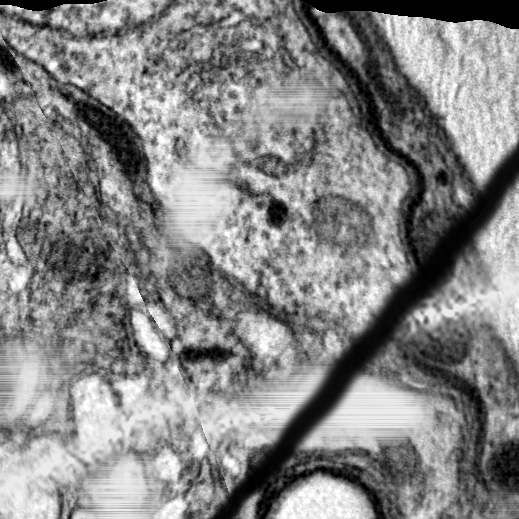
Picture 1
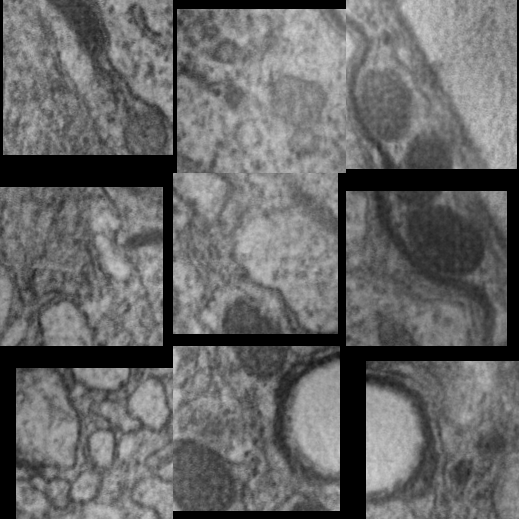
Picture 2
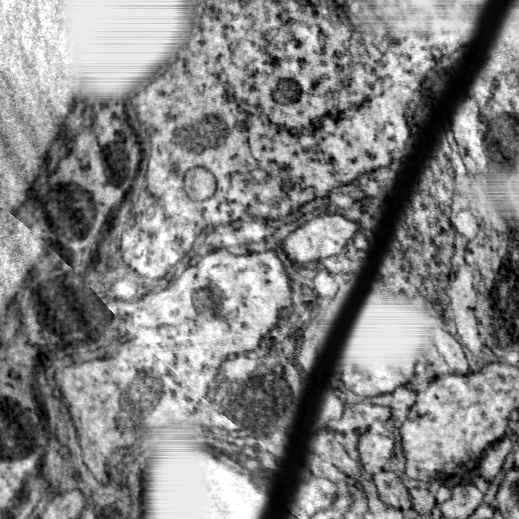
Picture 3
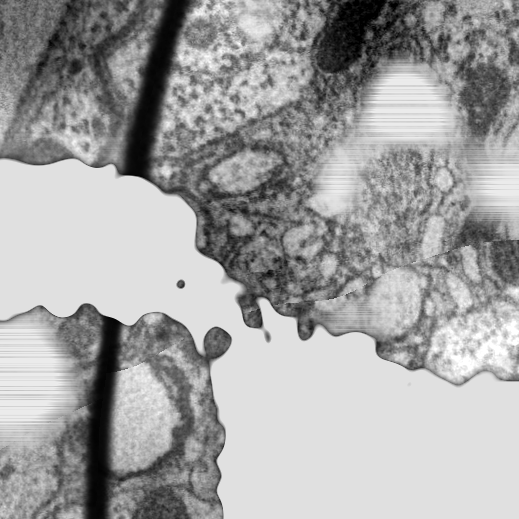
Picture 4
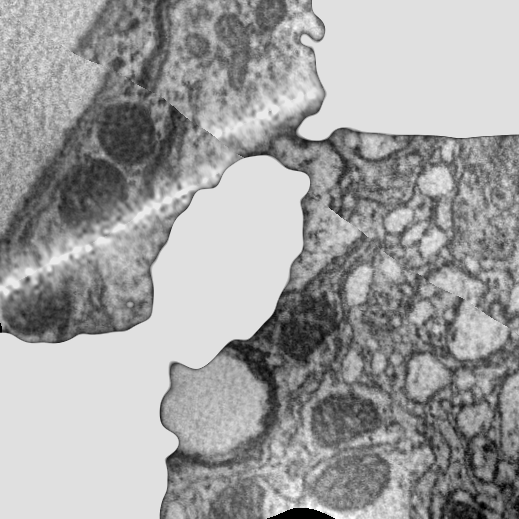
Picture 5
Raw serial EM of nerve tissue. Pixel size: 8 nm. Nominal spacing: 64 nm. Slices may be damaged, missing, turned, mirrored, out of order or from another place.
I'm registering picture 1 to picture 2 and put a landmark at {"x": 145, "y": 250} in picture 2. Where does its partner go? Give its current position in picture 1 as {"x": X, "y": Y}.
{"x": 202, "y": 362}

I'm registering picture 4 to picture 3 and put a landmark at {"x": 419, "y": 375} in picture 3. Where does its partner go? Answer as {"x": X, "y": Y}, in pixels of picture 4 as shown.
{"x": 428, "y": 319}

